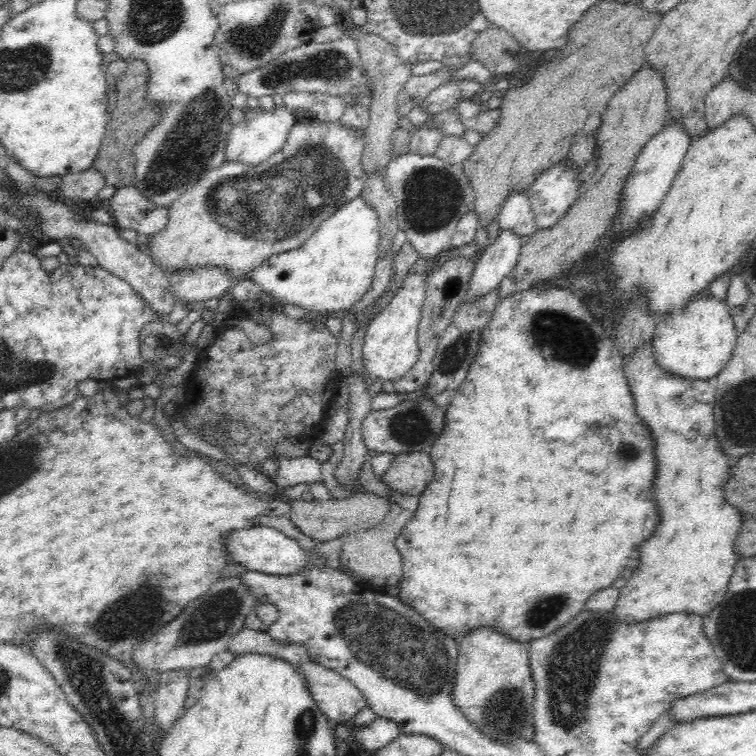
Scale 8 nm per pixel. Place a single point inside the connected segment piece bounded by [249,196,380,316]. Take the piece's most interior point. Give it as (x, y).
(333, 269)

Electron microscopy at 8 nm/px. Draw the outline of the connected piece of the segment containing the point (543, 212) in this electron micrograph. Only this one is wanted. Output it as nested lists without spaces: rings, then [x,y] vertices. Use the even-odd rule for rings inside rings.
[[[562,160],[559,163],[553,164],[552,167],[547,168],[545,171],[540,172],[540,176],[526,190],[528,199],[530,199],[532,213],[534,213],[534,222],[538,229],[554,226],[570,210],[572,204],[578,198],[581,184],[581,181],[577,178],[579,169],[573,168],[569,161]]]

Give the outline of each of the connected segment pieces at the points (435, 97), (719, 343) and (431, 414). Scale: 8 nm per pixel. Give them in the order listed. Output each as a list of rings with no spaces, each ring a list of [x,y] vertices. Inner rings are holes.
[[[473,79],[449,80],[426,96],[420,102],[420,107],[431,117],[452,109],[456,100],[475,99],[482,90],[482,83]]]
[[[705,293],[691,298],[682,308],[663,314],[657,320],[651,342],[656,364],[685,380],[713,381],[728,364],[738,336],[729,307],[726,300]]]
[[[418,398],[418,400],[404,400],[396,404],[394,408],[386,408],[384,411],[372,410],[367,418],[362,421],[362,437],[368,450],[394,455],[410,452],[432,451],[432,446],[442,434],[444,428],[445,413],[447,408],[436,406],[434,399]]]

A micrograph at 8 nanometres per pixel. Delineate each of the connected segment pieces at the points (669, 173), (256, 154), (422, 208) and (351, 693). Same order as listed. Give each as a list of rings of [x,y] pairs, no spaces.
[[[669,118],[663,129],[644,145],[642,152],[637,156],[636,164],[632,166],[630,175],[624,182],[622,192],[620,192],[618,210],[612,216],[607,235],[618,236],[620,234],[623,236],[638,228],[641,216],[655,212],[672,186],[676,174],[680,171],[690,145],[690,135],[684,131],[684,127]]]
[[[286,106],[274,107],[266,111],[262,107],[250,109],[245,112],[246,117],[238,124],[233,124],[226,142],[226,161],[240,161],[246,165],[254,166],[276,154],[286,140],[290,127],[297,121]]]
[[[409,150],[406,154],[394,156],[384,172],[386,190],[396,199],[398,226],[406,232],[407,242],[416,249],[418,258],[433,260],[442,251],[448,251],[459,220],[463,214],[474,209],[474,202],[476,202],[474,189],[470,187],[468,178],[463,174],[462,164],[450,165],[436,158],[436,155],[422,156]]]
[[[314,661],[294,665],[304,675],[304,683],[325,717],[334,724],[351,724],[352,718],[366,707],[366,699],[344,676]]]

